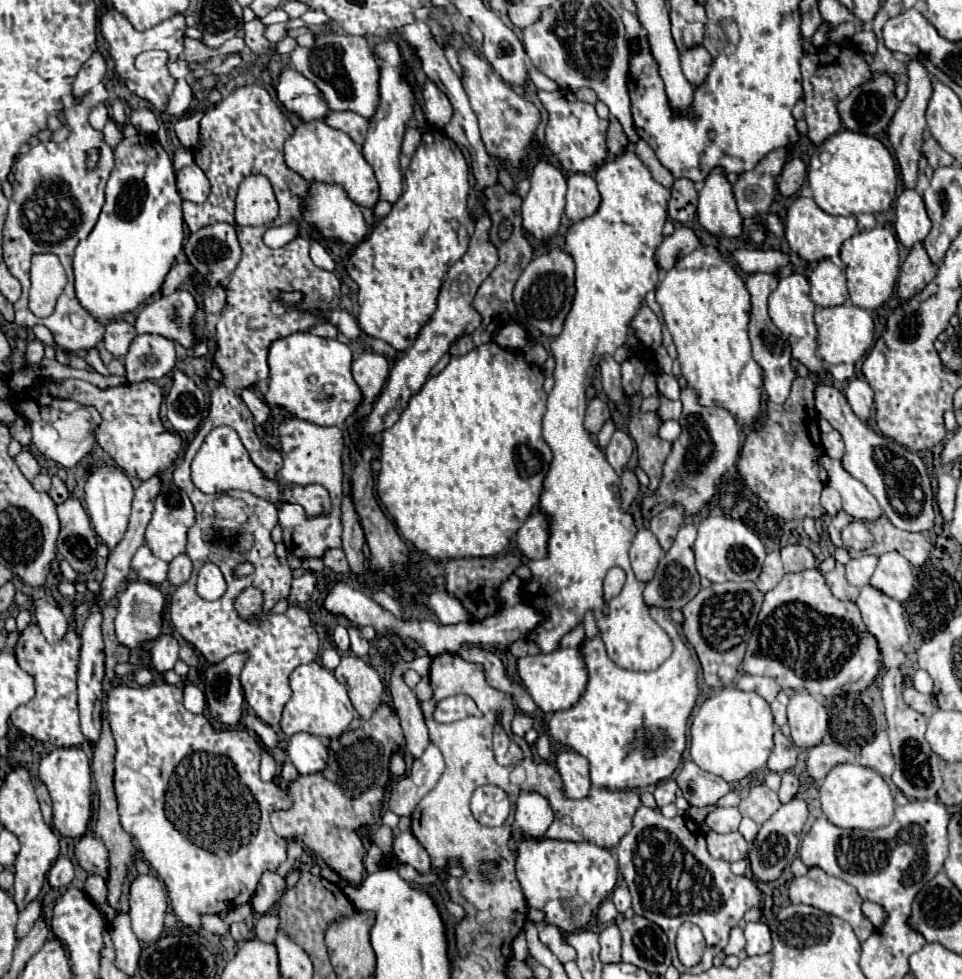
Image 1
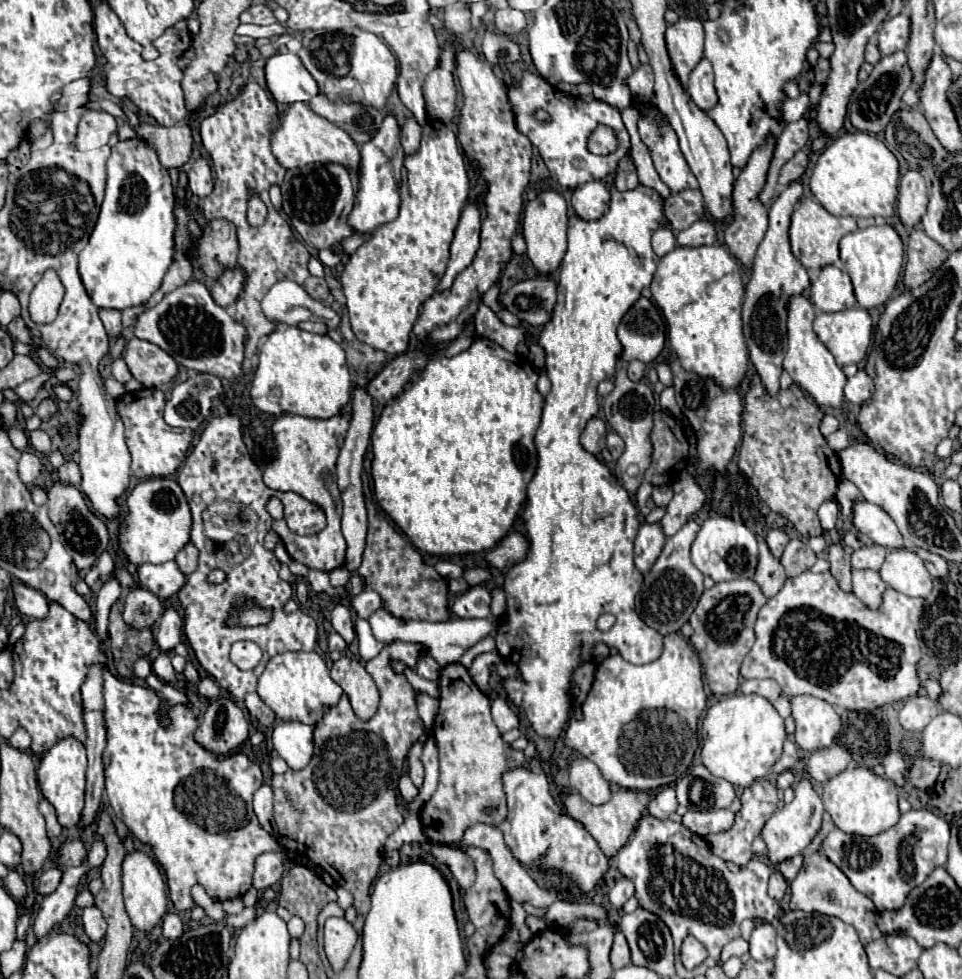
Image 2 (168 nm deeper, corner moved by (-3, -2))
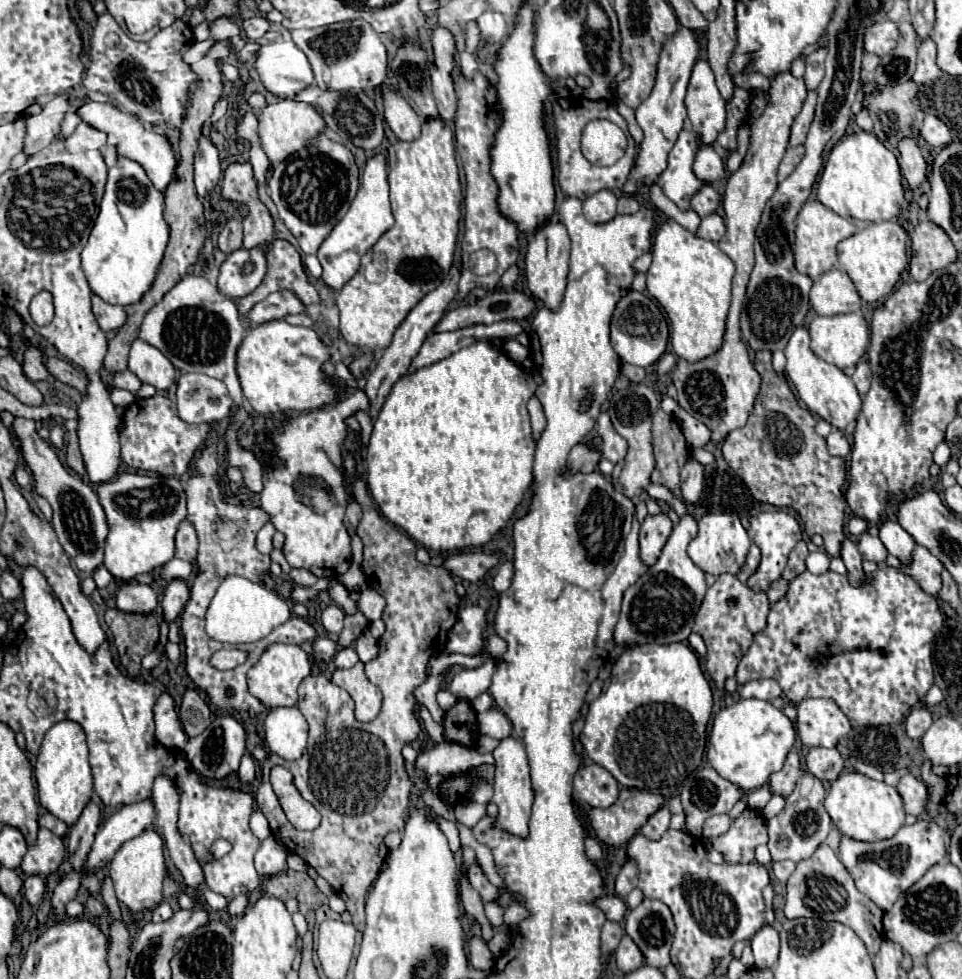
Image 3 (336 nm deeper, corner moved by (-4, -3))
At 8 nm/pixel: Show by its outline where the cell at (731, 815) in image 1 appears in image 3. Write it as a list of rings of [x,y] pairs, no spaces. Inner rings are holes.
[[[717,814],[717,816],[711,816],[705,820],[705,826],[703,826],[703,836],[705,838],[717,838],[721,834],[725,834],[725,830],[729,830],[729,816],[727,814]]]

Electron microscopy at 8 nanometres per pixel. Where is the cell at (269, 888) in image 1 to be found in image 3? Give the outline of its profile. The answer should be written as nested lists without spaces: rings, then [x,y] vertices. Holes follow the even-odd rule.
[[[273,836],[265,838],[255,854],[255,868],[261,878],[269,878],[287,866],[287,850]]]

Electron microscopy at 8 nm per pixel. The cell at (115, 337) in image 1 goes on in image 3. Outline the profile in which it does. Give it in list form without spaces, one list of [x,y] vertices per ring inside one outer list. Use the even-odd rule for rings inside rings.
[[[97,294],[91,296],[91,304],[93,304],[93,314],[97,318],[97,324],[103,332],[111,334],[125,324],[125,310],[121,306],[107,304]]]

